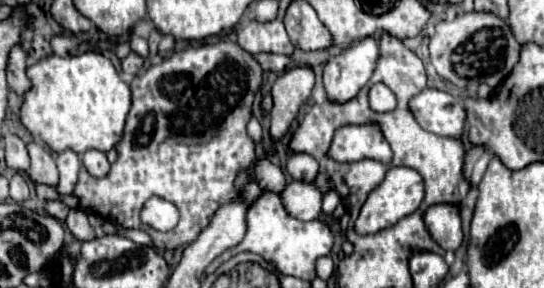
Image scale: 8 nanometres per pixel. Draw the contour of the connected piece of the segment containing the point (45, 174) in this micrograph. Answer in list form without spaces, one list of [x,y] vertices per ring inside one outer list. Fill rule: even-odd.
[[[29,142],[27,144],[27,152],[29,152],[29,158],[31,158],[31,166],[27,170],[29,176],[35,182],[57,186],[57,178],[59,178],[57,166],[53,162],[53,156],[47,152],[47,148],[43,148],[37,142]]]

